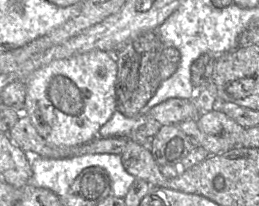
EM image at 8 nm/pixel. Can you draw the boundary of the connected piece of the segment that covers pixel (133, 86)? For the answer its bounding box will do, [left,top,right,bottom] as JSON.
[112,30,164,117]

